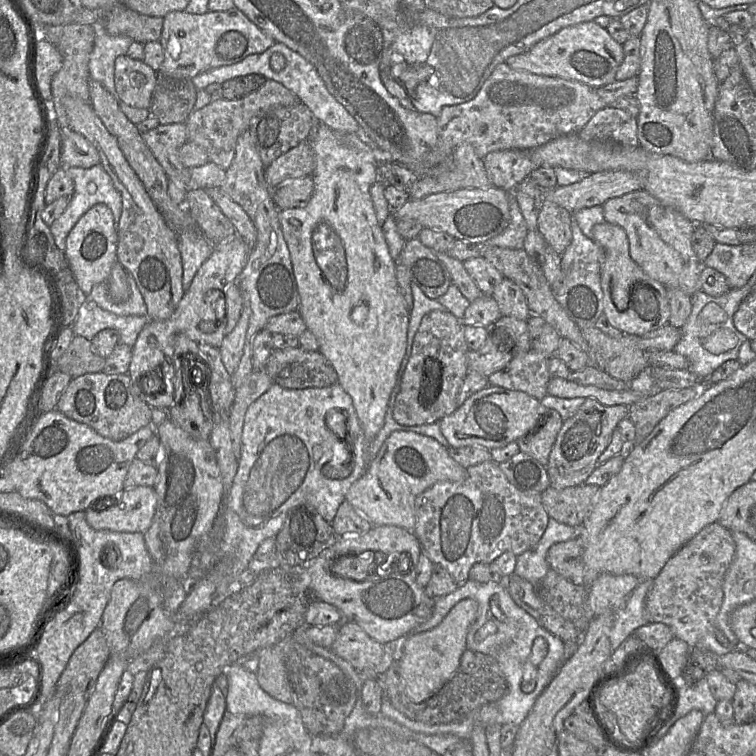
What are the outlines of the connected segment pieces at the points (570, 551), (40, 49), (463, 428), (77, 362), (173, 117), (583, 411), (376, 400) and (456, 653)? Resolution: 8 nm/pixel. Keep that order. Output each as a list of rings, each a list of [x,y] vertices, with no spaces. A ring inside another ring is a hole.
[[[580,537],[551,546],[547,553],[550,569],[576,585],[584,585],[583,552],[584,547]]]
[[[38,33],[36,44],[36,82],[40,95],[52,100],[51,81],[62,67],[62,57],[56,47]]]
[[[487,385],[471,395],[451,415],[442,418],[439,425],[452,447],[476,446],[490,450],[517,442],[519,438],[537,431],[535,427],[543,425],[548,413],[549,409],[541,401],[523,391]]]
[[[74,336],[66,352],[53,362],[50,376],[54,371],[67,373],[72,378],[102,372],[105,360],[94,352],[91,341],[81,336]]]
[[[158,75],[152,93],[150,112],[161,125],[185,123],[194,111],[197,88],[191,79]]]
[[[586,398],[577,412],[564,421],[556,437],[545,466],[550,487],[564,489],[584,484],[597,467],[598,459],[609,445],[613,431],[619,422],[629,417],[629,410],[628,405],[604,405],[594,398]]]
[[[316,122],[314,130],[309,137],[309,141],[315,155],[315,169],[312,173],[314,181],[312,197],[303,208],[279,210],[278,218],[280,220],[284,240],[290,253],[293,273],[296,280],[299,294],[298,311],[306,324],[307,330],[312,332],[316,337],[319,345],[319,352],[324,355],[337,372],[338,383],[344,391],[351,396],[366,442],[371,444],[384,426],[389,399],[396,385],[397,374],[406,353],[410,313],[406,309],[405,302],[399,292],[395,262],[390,255],[382,226],[380,226],[377,221],[370,195],[370,188],[377,181],[378,177],[377,156],[374,145],[367,140],[363,133],[340,133],[320,122]]]
[[[474,599],[458,602],[435,628],[411,636],[405,643],[398,661],[399,672],[404,680],[409,699],[421,703],[432,697],[456,673],[460,658],[466,650],[466,639],[471,625],[476,620],[478,603]]]

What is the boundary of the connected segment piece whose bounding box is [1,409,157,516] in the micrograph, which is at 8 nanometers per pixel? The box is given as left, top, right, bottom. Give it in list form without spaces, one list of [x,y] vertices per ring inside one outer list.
[[[57,409],[42,413],[33,423],[13,455],[1,467],[8,467],[16,491],[25,498],[44,502],[53,512],[62,516],[85,511],[105,496],[117,497],[125,489],[124,480],[138,451],[155,434],[150,425],[143,427],[121,441],[114,441],[99,435],[86,424],[76,422]]]

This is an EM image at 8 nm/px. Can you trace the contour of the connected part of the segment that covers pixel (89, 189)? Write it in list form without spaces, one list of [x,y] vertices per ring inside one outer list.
[[[101,164],[90,168],[70,167],[66,169],[66,174],[73,180],[74,192],[65,211],[52,223],[50,231],[55,245],[61,251],[65,251],[66,238],[80,217],[95,204],[105,204],[113,214],[113,219],[117,227],[122,213],[122,199],[118,190],[114,187],[112,179],[105,172]]]

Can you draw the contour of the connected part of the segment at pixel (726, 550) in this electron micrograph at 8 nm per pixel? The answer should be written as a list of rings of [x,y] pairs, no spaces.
[[[718,522],[703,528],[688,543],[680,548],[662,568],[654,579],[645,599],[645,618],[648,623],[663,623],[667,625],[674,636],[693,648],[709,632],[714,630],[714,624],[723,600],[724,576],[734,559],[736,551],[731,531]]]

